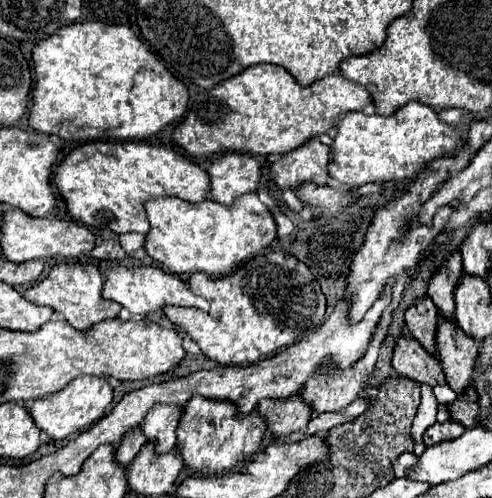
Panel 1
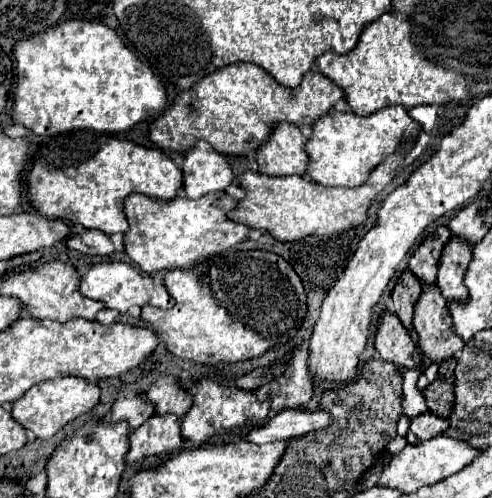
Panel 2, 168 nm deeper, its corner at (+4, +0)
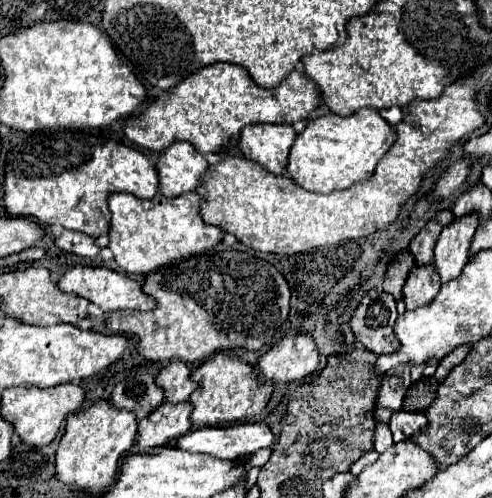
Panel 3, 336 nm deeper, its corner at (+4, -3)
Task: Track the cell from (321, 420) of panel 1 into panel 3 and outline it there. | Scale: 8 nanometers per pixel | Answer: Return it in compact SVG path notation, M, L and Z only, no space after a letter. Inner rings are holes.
M243 423L243 425L231 425L231 427L203 427L189 431L181 439L177 439L175 447L191 453L209 453L219 459L235 459L241 455L255 453L261 447L271 447L275 443L277 433L267 423Z

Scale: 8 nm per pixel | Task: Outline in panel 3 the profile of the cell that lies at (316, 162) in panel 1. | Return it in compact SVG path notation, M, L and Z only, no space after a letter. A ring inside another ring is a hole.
M255 123L241 131L239 147L243 155L273 175L285 173L289 151L297 133L293 125Z

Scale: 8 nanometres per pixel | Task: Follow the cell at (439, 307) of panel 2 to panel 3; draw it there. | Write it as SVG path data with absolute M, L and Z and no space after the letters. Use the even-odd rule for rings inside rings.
M429 263L425 267L415 267L403 287L403 301L409 311L415 311L419 307L427 307L431 299L439 293L439 275L435 271L435 265Z

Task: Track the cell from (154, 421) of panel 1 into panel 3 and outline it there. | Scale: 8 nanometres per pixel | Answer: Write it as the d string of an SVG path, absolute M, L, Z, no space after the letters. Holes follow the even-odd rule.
M173 361L169 367L165 367L157 375L155 383L163 389L165 401L173 403L173 405L189 401L191 391L195 391L195 387L197 387L197 383L191 379L191 371L181 361Z

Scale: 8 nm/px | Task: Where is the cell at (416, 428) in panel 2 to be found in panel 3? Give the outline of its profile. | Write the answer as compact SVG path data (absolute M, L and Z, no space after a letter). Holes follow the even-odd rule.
M399 411L397 415L391 417L391 433L393 433L393 441L405 441L411 435L417 435L419 431L427 429L427 417L425 413L407 413L407 411Z

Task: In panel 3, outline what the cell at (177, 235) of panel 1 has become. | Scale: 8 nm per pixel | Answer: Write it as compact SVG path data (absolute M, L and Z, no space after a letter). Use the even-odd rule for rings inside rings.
M197 191L183 193L175 199L161 195L153 199L139 199L131 193L113 193L109 197L111 209L109 249L115 261L127 273L147 275L177 259L185 259L197 255L199 251L215 247L217 243L221 243L225 233L215 225L203 223L203 217L199 217L201 205L203 197Z

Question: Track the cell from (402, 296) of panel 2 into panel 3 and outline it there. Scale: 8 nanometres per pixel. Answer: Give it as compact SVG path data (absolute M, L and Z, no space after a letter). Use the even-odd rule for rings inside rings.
M409 251L401 253L391 265L389 265L389 271L385 275L385 281L383 281L383 289L387 293L391 293L395 297L395 301L399 301L403 297L403 285L407 281L407 275L411 273L411 269L415 267L415 261L413 261L413 255Z

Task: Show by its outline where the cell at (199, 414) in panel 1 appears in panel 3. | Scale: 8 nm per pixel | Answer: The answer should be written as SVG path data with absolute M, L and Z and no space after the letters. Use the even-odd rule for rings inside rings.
M215 355L213 359L205 361L197 371L193 371L191 377L199 385L189 397L193 405L191 419L197 427L233 425L251 421L267 407L273 393L271 383L259 383L255 371L249 365L241 363L239 359L231 359L227 355Z

